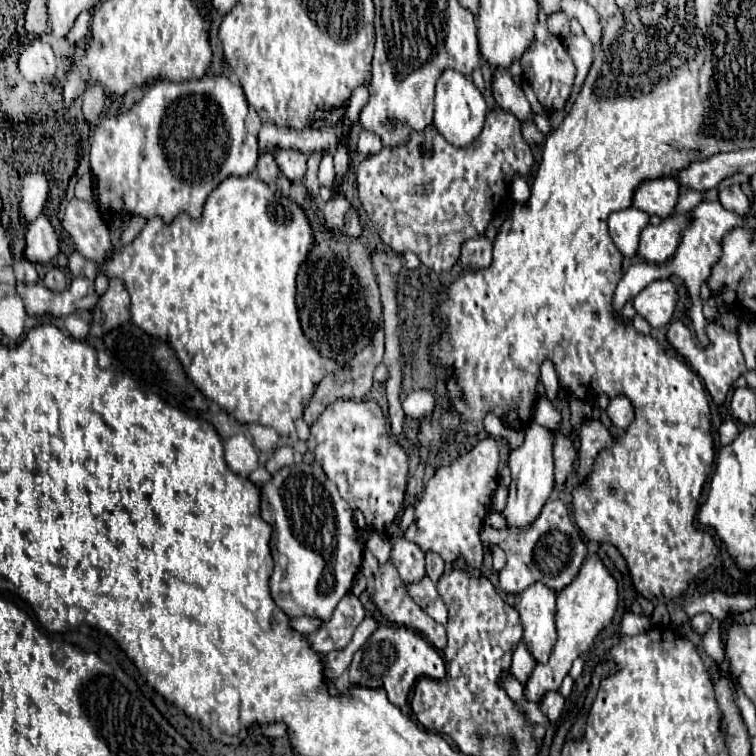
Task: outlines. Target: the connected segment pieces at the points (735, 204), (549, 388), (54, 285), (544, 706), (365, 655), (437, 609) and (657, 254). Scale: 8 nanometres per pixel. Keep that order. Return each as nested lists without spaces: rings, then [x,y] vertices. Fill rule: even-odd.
[[[737,182],[729,184],[727,188],[723,188],[723,190],[719,192],[719,202],[721,202],[727,210],[731,210],[731,212],[735,212],[735,214],[745,216],[745,214],[749,212],[749,200],[747,200],[747,196],[743,194],[741,184],[737,184]]]
[[[545,360],[543,366],[541,366],[541,382],[543,382],[543,388],[545,388],[545,398],[555,400],[559,390],[559,382],[555,368],[549,360]]]
[[[49,268],[45,278],[43,278],[43,282],[53,292],[61,292],[61,290],[67,288],[67,278],[65,278],[63,270],[59,270],[59,268]]]
[[[549,692],[545,698],[543,698],[543,702],[539,704],[539,708],[541,708],[541,712],[549,718],[549,722],[555,722],[557,718],[559,718],[559,714],[561,714],[561,710],[563,710],[563,696],[559,694],[559,692]]]
[[[381,624],[365,642],[361,650],[355,652],[353,662],[349,666],[349,684],[351,686],[369,686],[369,688],[383,688],[387,698],[397,706],[403,708],[409,696],[409,690],[417,678],[443,678],[445,664],[437,650],[415,630],[403,626],[385,626]]]
[[[427,576],[419,584],[407,584],[407,592],[435,622],[447,624],[447,606],[445,602],[441,602],[435,584]]]
[[[683,212],[663,220],[661,224],[649,224],[639,238],[639,256],[653,264],[663,264],[673,258],[681,244],[681,234],[691,222],[691,212]]]

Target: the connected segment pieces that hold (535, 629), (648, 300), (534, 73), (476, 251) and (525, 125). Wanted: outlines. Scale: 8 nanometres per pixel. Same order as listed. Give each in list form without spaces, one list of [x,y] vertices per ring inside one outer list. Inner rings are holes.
[[[543,582],[531,584],[519,594],[517,612],[523,624],[523,642],[535,660],[547,662],[557,640],[555,632],[555,592]]]
[[[661,278],[651,282],[643,292],[635,296],[635,310],[651,326],[661,328],[667,326],[669,320],[673,318],[677,302],[679,302],[677,286],[669,278]]]
[[[549,38],[545,42],[537,42],[533,40],[527,48],[527,52],[521,56],[521,68],[525,78],[529,80],[533,92],[537,94],[537,100],[541,102],[541,106],[547,112],[557,112],[563,110],[569,102],[573,84],[575,84],[575,64],[571,60],[571,56],[567,54],[563,42],[559,38]]]
[[[485,236],[467,240],[461,248],[461,262],[465,266],[485,268],[491,264],[491,248],[493,248],[493,244]]]
[[[521,122],[521,132],[523,132],[523,138],[525,138],[531,146],[543,142],[543,136],[541,136],[541,132],[537,130],[537,126],[535,126],[533,122]]]

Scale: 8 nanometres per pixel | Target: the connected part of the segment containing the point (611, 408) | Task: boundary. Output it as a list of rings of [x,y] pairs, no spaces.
[[[617,396],[609,402],[607,406],[607,416],[609,420],[613,422],[615,428],[619,430],[625,430],[631,420],[633,420],[633,408],[631,408],[631,402],[625,398],[625,396]]]

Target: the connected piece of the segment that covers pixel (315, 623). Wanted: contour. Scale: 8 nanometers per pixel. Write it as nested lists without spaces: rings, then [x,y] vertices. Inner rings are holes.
[[[293,618],[289,626],[291,626],[293,630],[297,630],[299,634],[312,634],[323,626],[323,622],[316,618]]]

